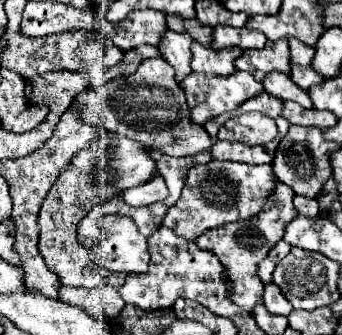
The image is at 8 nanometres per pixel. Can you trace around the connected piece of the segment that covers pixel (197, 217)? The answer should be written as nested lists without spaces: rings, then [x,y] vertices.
[[[208,161],[204,165],[192,165],[184,179],[184,189],[176,205],[172,205],[164,217],[164,225],[176,235],[194,241],[202,231],[258,217],[262,207],[274,193],[276,177],[272,165],[248,165],[238,161]]]

